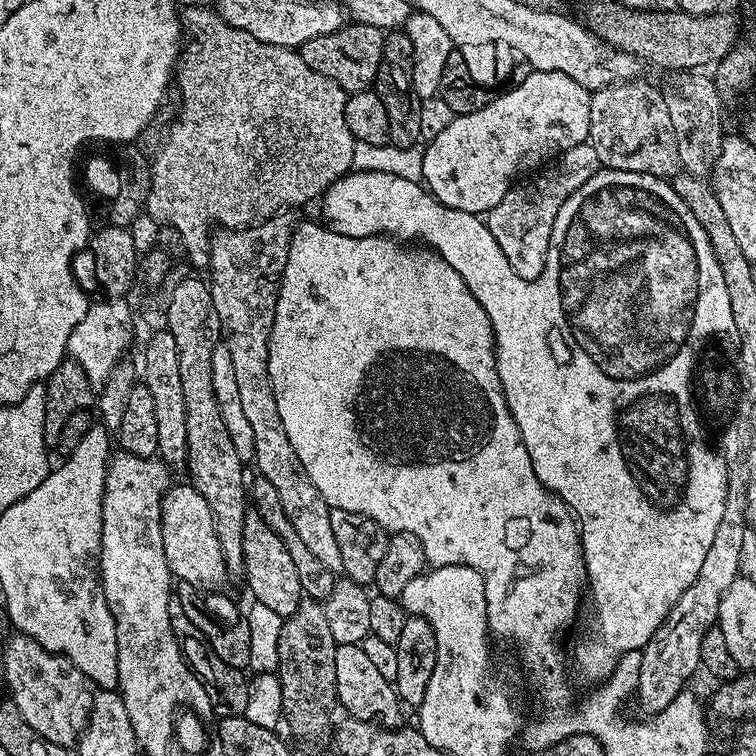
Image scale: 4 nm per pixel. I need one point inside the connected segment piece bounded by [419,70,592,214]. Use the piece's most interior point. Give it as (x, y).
(469, 165)

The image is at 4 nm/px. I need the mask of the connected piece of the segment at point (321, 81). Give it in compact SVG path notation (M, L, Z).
M188 8L182 12L182 32L186 39L182 44L178 71L174 76L175 83L180 83L180 117L169 130L168 141L161 146L156 160L154 156L151 161L152 193L148 196L146 209L147 215L153 216L165 229L173 228L180 235L181 242L192 252L200 248L196 224L220 224L216 226L224 230L250 228L285 210L296 210L292 208L299 204L308 204L311 200L319 201L330 185L345 179L353 171L352 159L356 156L356 148L358 149L357 140L350 134L350 126L346 126L346 102L349 93L343 92L338 82L326 78L326 74L318 74L318 70L310 70L310 66L302 62L299 51L258 42L254 34L246 34L246 30L230 26L230 22L226 22L219 12L208 8Z

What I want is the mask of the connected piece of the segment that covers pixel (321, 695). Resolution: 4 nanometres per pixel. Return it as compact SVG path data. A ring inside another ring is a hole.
M305 598L283 621L280 628L280 637L276 640L276 656L280 659L278 675L282 682L282 706L284 707L284 720L286 728L293 732L305 745L320 744L323 740L331 741L334 736L334 719L332 715L338 711L335 682L335 650L334 634L330 634L330 626L326 622L326 610L319 600Z

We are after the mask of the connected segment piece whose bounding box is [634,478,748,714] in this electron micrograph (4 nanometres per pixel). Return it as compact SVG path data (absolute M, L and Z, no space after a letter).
M729 479L727 484L726 506L723 507L722 519L718 522L717 533L710 542L709 553L698 572L698 577L674 602L668 611L668 617L662 626L650 638L650 642L640 652L640 677L636 683L634 700L640 703L641 713L655 714L666 710L680 692L685 691L688 679L697 671L701 671L701 646L706 631L717 625L718 605L727 587L734 582L734 578L741 573L740 562L748 534L746 510L747 479Z

